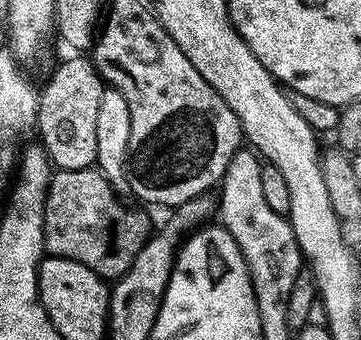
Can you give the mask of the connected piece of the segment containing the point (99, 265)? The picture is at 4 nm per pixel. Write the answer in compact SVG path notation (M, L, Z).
M96 168L87 170L57 170L49 179L45 190L45 211L43 212L43 240L45 254L55 258L70 258L95 272L100 278L116 280L122 278L131 268L135 256L151 237L149 218L141 210L128 210L117 199L114 183L108 182Z

